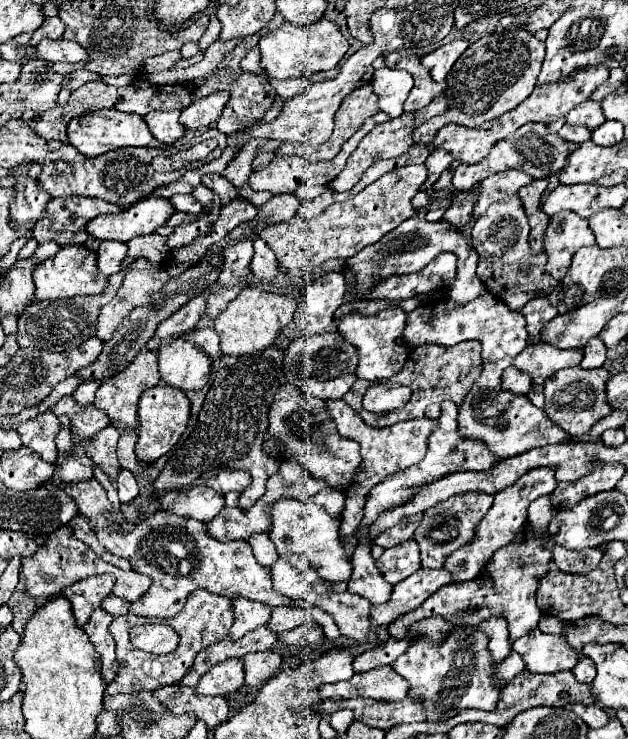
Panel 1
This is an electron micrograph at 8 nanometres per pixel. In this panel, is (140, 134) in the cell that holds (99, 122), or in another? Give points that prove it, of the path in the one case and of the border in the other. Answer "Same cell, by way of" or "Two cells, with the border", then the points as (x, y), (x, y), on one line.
Same cell, by way of (120, 130)

